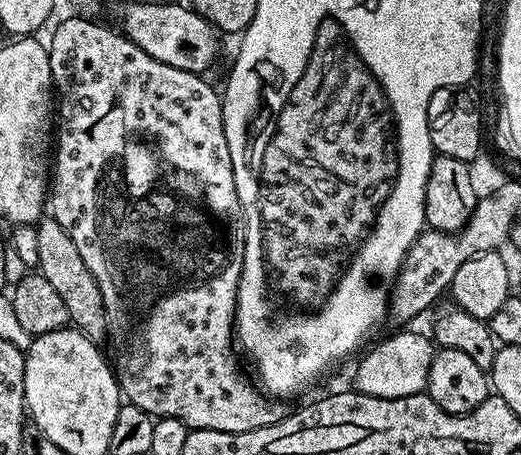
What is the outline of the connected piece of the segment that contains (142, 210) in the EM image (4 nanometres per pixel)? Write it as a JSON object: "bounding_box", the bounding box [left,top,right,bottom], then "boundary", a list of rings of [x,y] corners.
{"bounding_box":[47,19,287,433],"boundary":[[[65,19],[65,20],[63,20],[63,21],[62,21],[62,23],[61,23],[61,24],[59,24],[59,25],[58,25],[58,27],[57,27],[57,28],[55,28],[55,29],[54,29],[54,31],[53,31],[53,36],[51,36],[51,37],[50,37],[50,39],[47,39],[47,46],[48,46],[48,49],[49,49],[49,60],[50,60],[50,61],[51,61],[51,77],[52,77],[52,78],[53,78],[53,90],[54,90],[54,92],[55,92],[55,95],[56,95],[56,98],[57,98],[57,99],[58,99],[58,100],[59,100],[59,122],[58,122],[58,123],[57,123],[57,124],[56,124],[56,127],[55,127],[55,166],[54,166],[54,167],[53,167],[53,168],[52,168],[52,171],[51,171],[51,194],[50,194],[50,195],[49,195],[49,196],[48,196],[48,199],[47,199],[47,207],[48,207],[48,210],[49,210],[49,211],[50,211],[50,212],[51,212],[51,218],[53,218],[53,219],[54,219],[54,220],[55,220],[55,221],[59,221],[59,225],[63,225],[63,229],[67,229],[67,234],[68,234],[68,235],[70,235],[70,237],[71,237],[71,241],[75,241],[75,245],[76,245],[76,246],[77,246],[77,248],[79,248],[79,254],[81,254],[81,256],[82,256],[82,257],[83,257],[83,262],[85,262],[85,264],[86,264],[86,265],[87,265],[87,269],[91,269],[91,277],[95,277],[95,281],[99,281],[99,293],[103,293],[103,305],[104,305],[104,306],[105,306],[105,308],[106,308],[106,309],[107,309],[107,313],[108,313],[108,314],[109,314],[109,322],[110,322],[110,324],[113,324],[113,325],[115,325],[115,335],[116,335],[116,331],[117,331],[117,363],[116,363],[116,359],[115,359],[115,374],[116,374],[116,377],[117,377],[117,383],[118,383],[118,384],[119,384],[119,385],[120,385],[120,387],[121,387],[121,394],[122,394],[122,396],[124,396],[124,398],[125,398],[125,399],[126,399],[126,400],[128,400],[128,402],[131,402],[131,403],[134,403],[134,404],[135,404],[135,405],[139,405],[139,409],[143,409],[143,410],[144,410],[144,411],[146,411],[146,413],[147,413],[147,414],[149,414],[149,415],[151,415],[151,416],[154,416],[154,417],[156,417],[156,418],[157,418],[157,419],[178,419],[178,420],[179,420],[179,421],[183,421],[183,422],[184,422],[184,423],[186,423],[186,424],[187,424],[187,425],[188,425],[188,427],[190,427],[190,428],[191,428],[191,429],[192,429],[192,430],[195,430],[195,431],[202,431],[202,430],[203,430],[203,429],[215,429],[215,430],[216,430],[216,431],[218,431],[218,432],[219,432],[219,433],[247,433],[247,432],[248,432],[248,431],[250,431],[250,430],[251,430],[251,429],[263,429],[263,428],[264,428],[264,427],[266,427],[266,426],[267,426],[267,425],[275,425],[275,424],[276,424],[276,423],[277,423],[277,422],[279,422],[279,420],[281,420],[281,419],[283,419],[283,418],[285,418],[285,416],[286,416],[286,414],[287,414],[287,408],[285,408],[285,407],[286,407],[286,404],[285,404],[285,403],[284,403],[284,402],[281,402],[281,401],[274,401],[274,400],[273,400],[273,399],[272,399],[272,398],[270,398],[270,396],[268,396],[268,395],[266,395],[266,394],[265,394],[265,392],[264,392],[264,391],[262,391],[262,390],[261,390],[261,388],[260,388],[260,386],[258,386],[258,384],[257,384],[257,383],[256,383],[256,382],[253,382],[253,383],[249,383],[249,379],[248,379],[248,377],[247,377],[247,376],[245,376],[245,375],[244,375],[244,373],[243,373],[243,372],[241,372],[241,367],[240,367],[240,365],[239,365],[239,364],[237,364],[237,359],[236,359],[236,357],[235,357],[235,356],[233,356],[233,351],[234,351],[234,352],[235,352],[235,320],[236,320],[236,317],[237,317],[237,286],[238,286],[238,285],[239,285],[239,277],[240,277],[240,276],[241,276],[241,270],[242,270],[242,269],[243,269],[243,245],[244,245],[244,244],[245,244],[245,222],[244,222],[244,221],[243,221],[243,213],[242,213],[242,212],[241,212],[241,206],[240,206],[240,205],[239,205],[239,203],[233,203],[233,205],[209,205],[209,203],[207,203],[207,197],[205,197],[205,193],[201,193],[201,191],[197,191],[197,189],[191,189],[191,171],[175,171],[175,175],[121,175],[121,177],[109,177],[109,179],[107,179],[107,181],[95,181],[95,177],[97,177],[97,171],[99,171],[99,167],[101,167],[101,163],[103,163],[103,159],[105,159],[105,155],[109,155],[109,153],[111,153],[111,149],[113,149],[113,143],[117,143],[117,141],[119,141],[119,139],[123,139],[123,137],[119,137],[119,135],[125,135],[125,133],[133,133],[133,131],[137,131],[137,133],[139,133],[139,125],[157,125],[157,123],[159,123],[159,121],[157,121],[157,119],[165,119],[165,117],[181,117],[181,115],[183,115],[183,111],[185,111],[185,107],[187,107],[187,105],[191,105],[191,101],[193,101],[193,105],[195,105],[195,107],[197,107],[197,109],[199,109],[199,111],[197,111],[197,113],[199,113],[199,115],[201,115],[201,107],[203,107],[203,119],[205,119],[205,125],[217,125],[217,123],[219,123],[219,117],[223,117],[223,109],[222,109],[222,108],[221,108],[221,100],[222,100],[222,96],[221,96],[221,95],[220,95],[220,94],[219,94],[219,91],[218,91],[218,88],[217,88],[217,91],[216,91],[216,89],[215,89],[215,88],[213,88],[213,87],[212,87],[212,85],[211,85],[211,84],[209,84],[209,83],[208,83],[208,81],[207,81],[207,80],[205,80],[205,77],[202,77],[202,76],[201,76],[201,75],[200,75],[200,74],[198,74],[198,72],[196,72],[196,71],[184,71],[184,70],[183,70],[183,69],[175,69],[175,68],[174,68],[174,67],[172,67],[172,66],[171,66],[171,65],[163,65],[163,61],[155,61],[155,57],[151,57],[151,56],[150,56],[150,55],[148,55],[148,54],[147,54],[147,53],[143,53],[143,49],[139,49],[139,48],[138,48],[138,47],[137,47],[137,46],[135,46],[135,44],[133,44],[133,42],[132,42],[132,41],[130,41],[130,39],[129,39],[129,38],[128,38],[128,37],[127,37],[127,36],[126,36],[126,35],[125,35],[125,34],[123,34],[123,33],[122,33],[122,32],[121,32],[121,31],[120,31],[120,30],[117,30],[117,29],[114,29],[114,31],[112,31],[112,29],[111,29],[111,28],[109,28],[109,27],[104,27],[104,25],[103,25],[103,24],[101,24],[101,23],[92,23],[92,21],[91,21],[91,20],[89,20],[89,19]]]}

